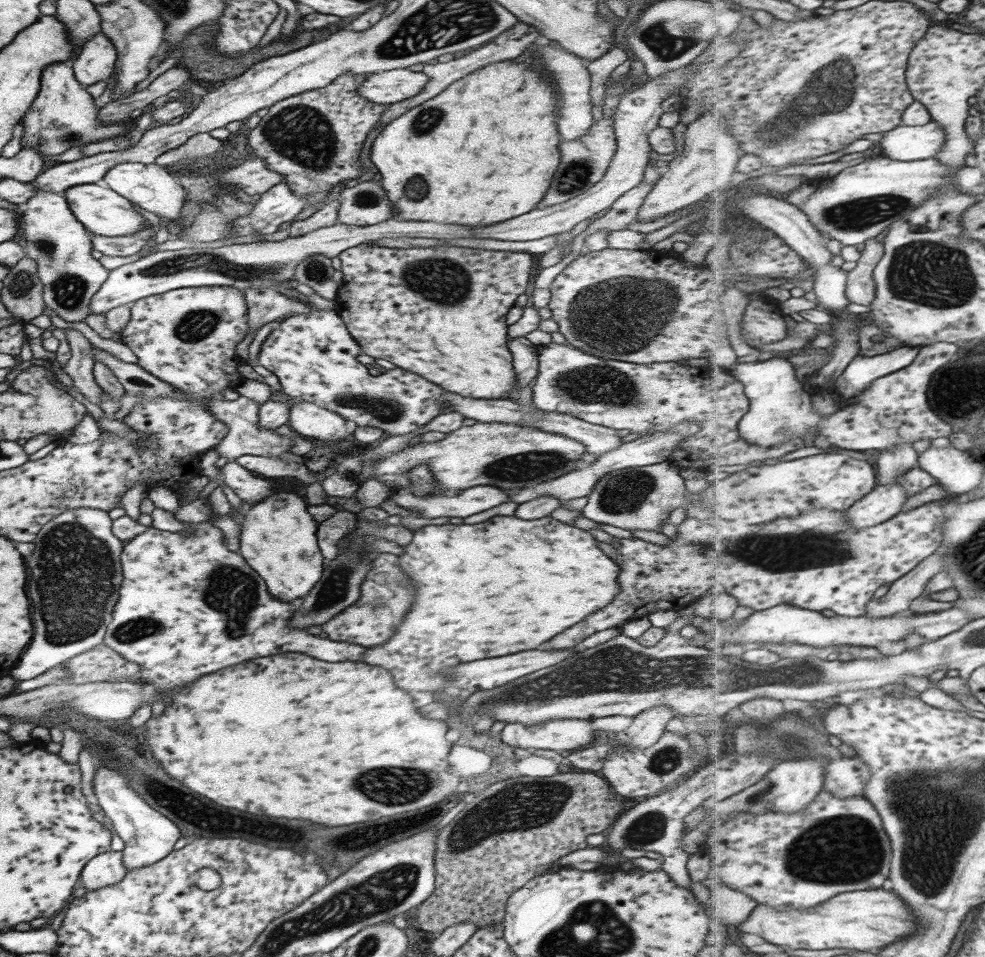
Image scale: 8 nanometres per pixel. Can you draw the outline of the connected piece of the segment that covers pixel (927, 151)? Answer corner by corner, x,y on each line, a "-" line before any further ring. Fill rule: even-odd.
933,120
923,126
901,125
881,137
882,155
903,162
936,158
947,143
947,131

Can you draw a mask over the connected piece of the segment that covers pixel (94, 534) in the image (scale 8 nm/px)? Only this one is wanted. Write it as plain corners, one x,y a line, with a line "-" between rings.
74,508
71,510
65,509
63,512
58,513
51,520
43,523
43,526
37,531
35,540
33,540
33,546
35,550
31,552
31,558
25,560
25,572
27,572
27,584
25,584
25,592
27,592
27,598
31,600
31,608
39,610
39,612
33,612
31,616
31,622
33,622
33,636
31,636
31,642
29,646
25,648
25,652
21,654
21,658
15,662
15,668
11,670
11,676
15,678
16,684
21,680
29,680
29,678
35,678
41,672
58,664
62,664
69,658
77,654
81,654
86,650
91,650
94,646
102,644
102,640
106,631
106,626
112,619
112,612
116,601
118,600
118,590
122,581
122,566
120,565
120,552
122,549
121,540
115,538
111,532
112,520
109,519
107,512
94,509
94,508

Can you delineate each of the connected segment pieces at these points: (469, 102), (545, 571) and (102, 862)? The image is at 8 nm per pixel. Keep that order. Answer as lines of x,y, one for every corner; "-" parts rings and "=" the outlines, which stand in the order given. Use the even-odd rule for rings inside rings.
503,60
503,62
493,62
487,64
459,80
455,80
453,84
449,84
439,94
432,96
429,100
423,101
417,107
406,110
401,116
394,118
376,135
369,148
369,160
375,166
381,179
381,188
383,188
386,199
392,204
395,219
403,219
404,221
423,222
443,222
443,224
463,224
463,226
487,226
487,224
495,224
501,220
509,220
513,216
519,216
535,209
536,204
541,200
541,196
545,194
549,180
556,171
559,164
559,134
557,134
557,126
555,126
555,90
551,86
549,76
543,76
537,68
531,70
531,66
539,67
536,61
526,60
524,62
511,62
511,60
=
493,516
485,522
479,524
443,524
443,526
426,525
412,531
411,540
402,546
403,554
398,556
398,567
402,573
409,578
409,584
415,586
415,598
411,602
411,610
406,610
407,614
403,616
403,620
392,630
390,639
382,645
366,647
363,652
363,662
373,664
373,666
381,666
387,668
393,676
393,682
397,688
403,690
427,690
427,692
437,692
439,686
445,686
447,680
443,676
439,676
437,672
443,668
453,668
457,666
457,662
473,662
473,660
481,660
481,658
493,658
493,656
505,656
505,654
513,654
513,652
523,652
523,650
533,650
537,648
541,642
553,638
555,634
563,632
565,628
573,626
575,622
583,620
585,614
599,610
603,604
609,604
613,596
618,595
619,583
617,582
617,572
619,567
595,544
593,538
583,530
577,530
572,524
571,526
561,524
553,518
541,518
541,520
519,520
515,516
=
103,852
98,856
93,856
93,858
84,864
82,872
79,874
78,883
85,891
93,891
120,882
127,871
122,865
121,852

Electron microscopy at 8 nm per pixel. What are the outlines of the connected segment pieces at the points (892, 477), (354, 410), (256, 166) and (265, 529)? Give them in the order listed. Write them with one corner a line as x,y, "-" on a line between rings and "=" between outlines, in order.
913,443
898,444
880,451
876,465
879,485
896,483
899,476
920,467
920,454
913,448
=
313,308
305,314
290,315
279,321
276,328
261,343
257,354
257,362
277,376
281,386
280,393
288,398
315,403
329,412
334,412
353,426
367,426
382,430
386,436
403,436
415,432
420,426
427,424
434,416
441,414
444,405
441,404
443,390
431,384
418,374
393,368
381,371
377,376
367,373
367,368
359,364
355,358
361,354
355,340
347,333
343,321
334,310
=
257,156
246,159
240,165
217,174
218,186
240,188
245,194
261,194
284,178
275,171
266,169
267,165
=
273,492
247,508
240,522
237,553
264,580
267,592
285,604
289,604
296,598
305,598
315,581
319,580
325,565
325,559
321,557
317,548
315,532
317,532
318,522
312,519
307,512
307,507
305,497
298,496
295,492

